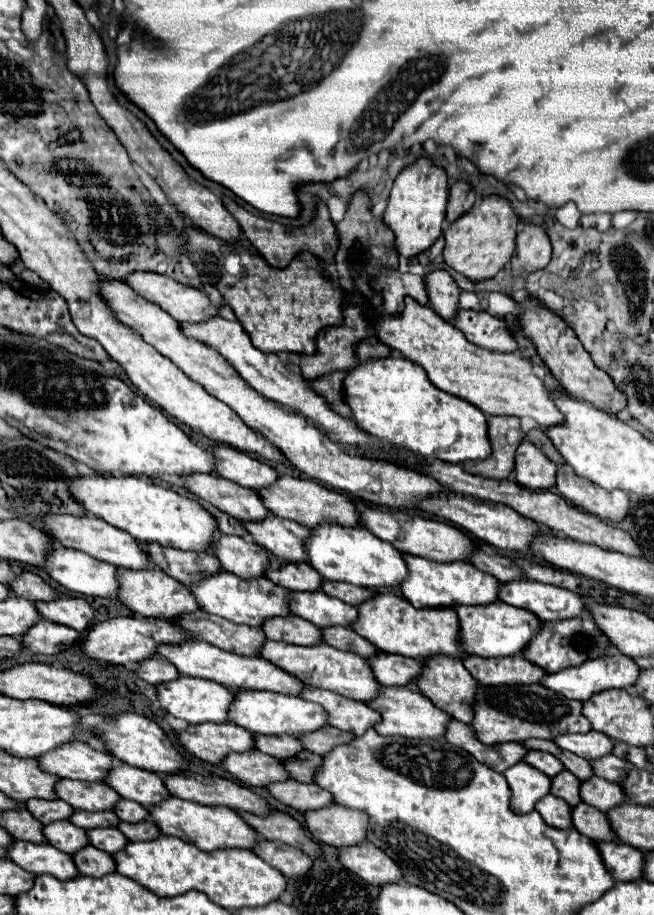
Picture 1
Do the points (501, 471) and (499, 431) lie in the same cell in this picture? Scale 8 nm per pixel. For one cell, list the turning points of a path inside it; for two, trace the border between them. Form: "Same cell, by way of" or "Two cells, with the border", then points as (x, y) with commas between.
Same cell, by way of (500, 451)

